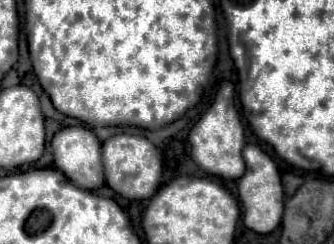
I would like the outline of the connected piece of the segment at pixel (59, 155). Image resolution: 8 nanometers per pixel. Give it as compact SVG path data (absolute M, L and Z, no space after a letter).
M65 127L55 133L53 141L55 167L77 187L93 191L105 183L101 141L85 127Z

